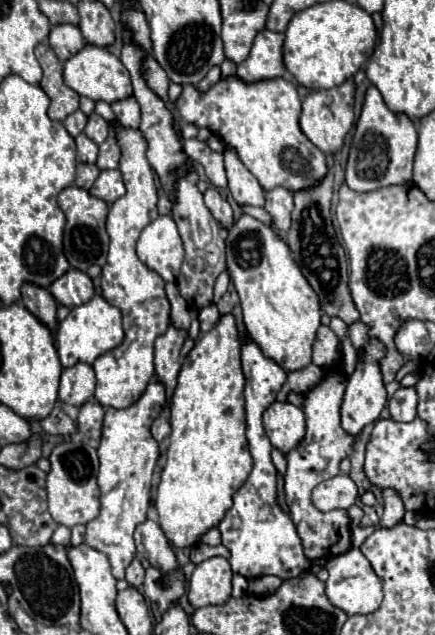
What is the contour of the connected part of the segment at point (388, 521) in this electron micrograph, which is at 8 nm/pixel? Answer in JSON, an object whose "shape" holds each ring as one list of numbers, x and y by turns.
{"shape":[[385,488,383,500,385,500,385,512,383,512,383,518,379,520,379,526,393,526,401,522,405,508,403,508,403,500,399,492,395,492,395,488]]}

